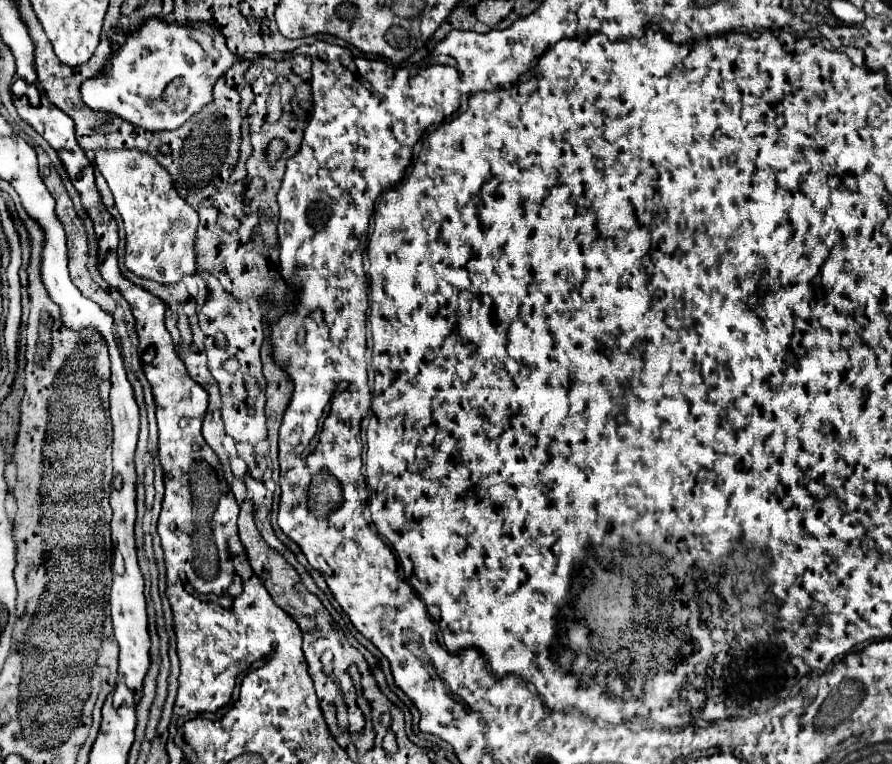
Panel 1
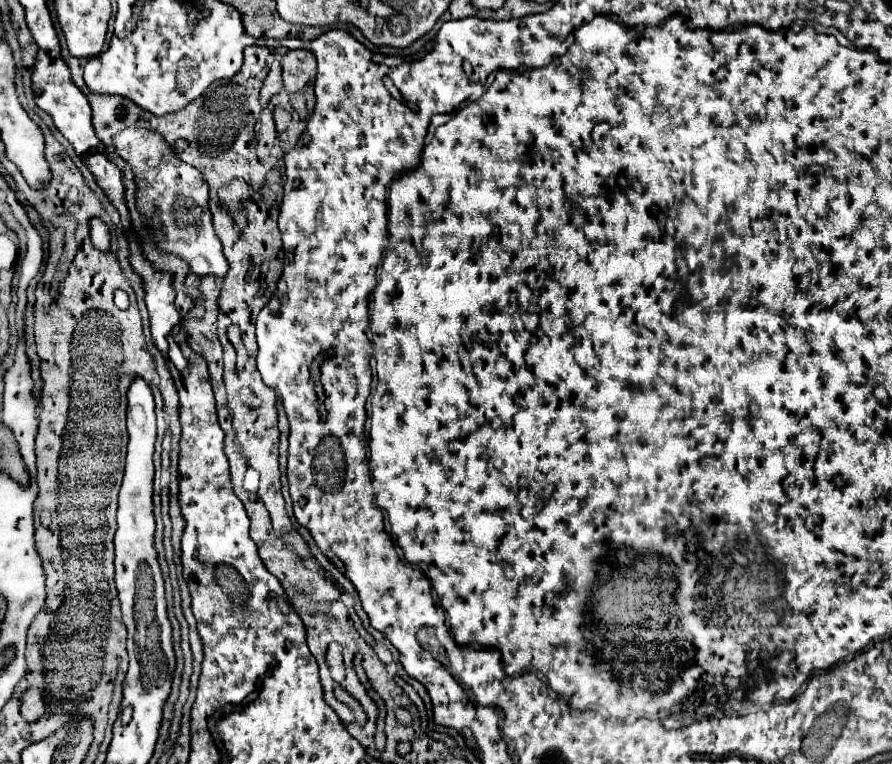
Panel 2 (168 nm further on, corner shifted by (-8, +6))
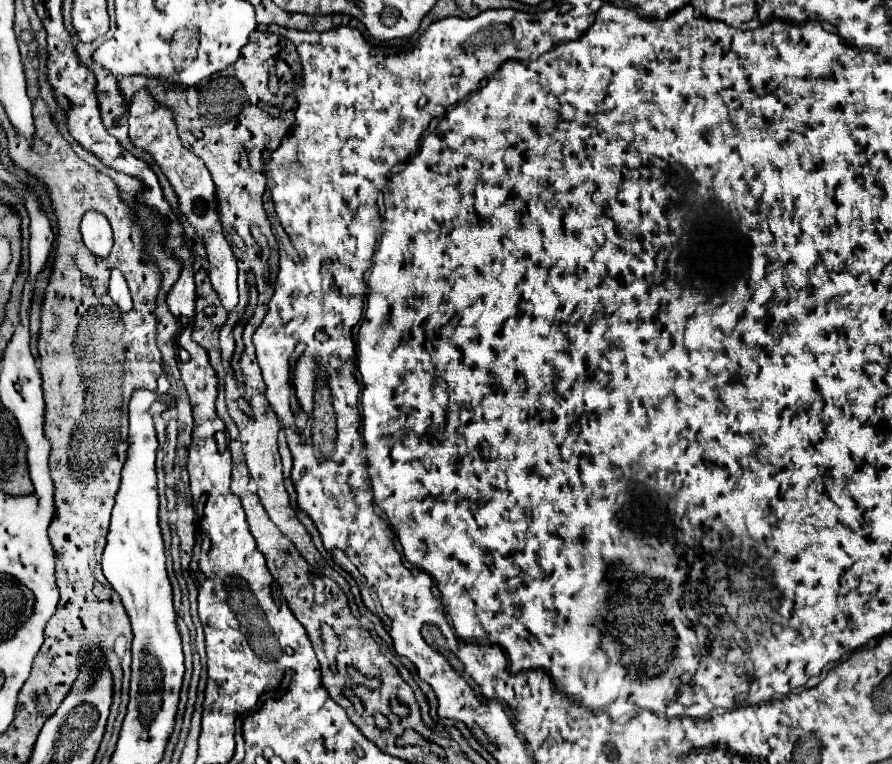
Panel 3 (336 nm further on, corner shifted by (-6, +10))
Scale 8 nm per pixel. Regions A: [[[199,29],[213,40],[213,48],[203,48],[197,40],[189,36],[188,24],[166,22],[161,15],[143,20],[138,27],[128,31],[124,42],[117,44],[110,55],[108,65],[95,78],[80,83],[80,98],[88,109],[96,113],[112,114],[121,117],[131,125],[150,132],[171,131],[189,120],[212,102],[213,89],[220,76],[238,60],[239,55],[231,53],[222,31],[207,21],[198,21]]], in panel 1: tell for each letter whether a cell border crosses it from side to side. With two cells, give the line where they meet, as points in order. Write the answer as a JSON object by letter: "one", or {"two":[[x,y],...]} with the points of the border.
{"A":"one"}

